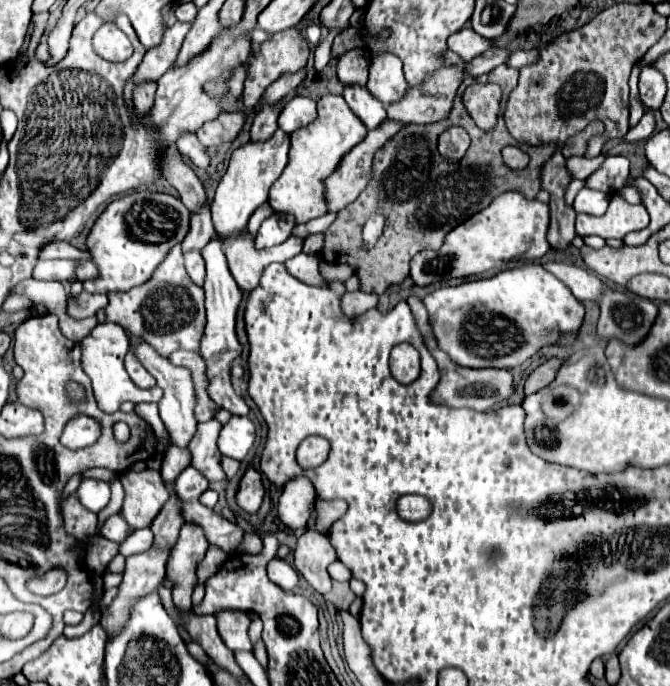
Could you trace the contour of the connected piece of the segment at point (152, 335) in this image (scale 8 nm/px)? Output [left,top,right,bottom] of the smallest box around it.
[96,243,206,357]

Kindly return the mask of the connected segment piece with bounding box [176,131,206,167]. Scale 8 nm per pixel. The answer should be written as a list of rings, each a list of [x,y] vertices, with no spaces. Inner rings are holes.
[[[182,131],[180,137],[178,137],[178,141],[176,141],[176,145],[178,145],[178,151],[180,151],[182,155],[190,157],[192,163],[194,163],[196,167],[200,167],[200,149],[206,149],[206,147],[202,147],[202,145],[198,143],[198,139],[196,139],[194,133]]]

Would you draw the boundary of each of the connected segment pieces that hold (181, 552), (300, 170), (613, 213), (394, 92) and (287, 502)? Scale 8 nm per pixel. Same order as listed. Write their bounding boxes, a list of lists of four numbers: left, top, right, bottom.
[[166,523,208,607],[268,95,366,223],[576,195,648,239],[366,53,406,105],[278,477,314,529]]

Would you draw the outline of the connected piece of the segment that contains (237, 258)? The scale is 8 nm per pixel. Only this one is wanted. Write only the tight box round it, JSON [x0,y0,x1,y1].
[224,231,302,291]

